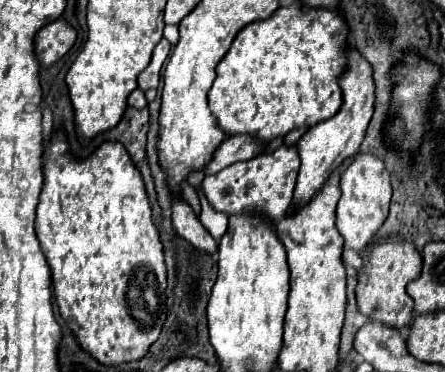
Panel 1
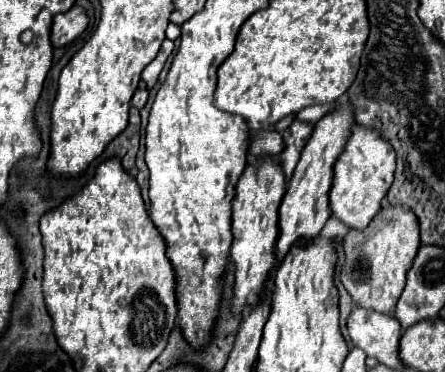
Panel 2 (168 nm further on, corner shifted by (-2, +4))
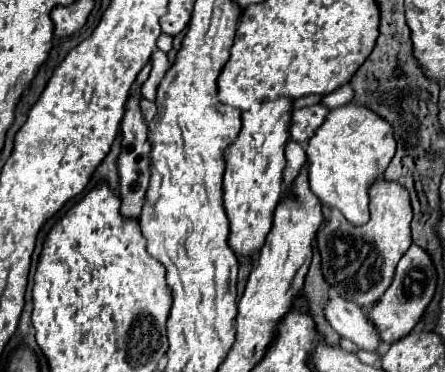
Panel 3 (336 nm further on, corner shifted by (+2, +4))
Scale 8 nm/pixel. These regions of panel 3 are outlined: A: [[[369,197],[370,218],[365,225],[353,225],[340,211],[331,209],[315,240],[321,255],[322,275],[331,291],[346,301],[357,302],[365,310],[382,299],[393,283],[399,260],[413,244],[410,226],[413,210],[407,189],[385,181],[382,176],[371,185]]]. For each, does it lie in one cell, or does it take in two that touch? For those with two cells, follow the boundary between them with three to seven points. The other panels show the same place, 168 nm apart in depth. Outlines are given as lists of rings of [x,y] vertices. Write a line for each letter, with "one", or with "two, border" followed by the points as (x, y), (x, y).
A: one

